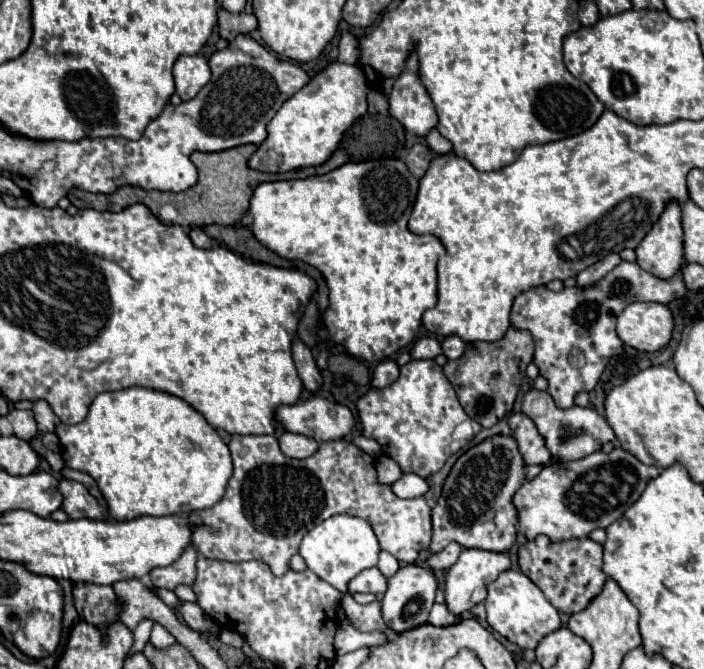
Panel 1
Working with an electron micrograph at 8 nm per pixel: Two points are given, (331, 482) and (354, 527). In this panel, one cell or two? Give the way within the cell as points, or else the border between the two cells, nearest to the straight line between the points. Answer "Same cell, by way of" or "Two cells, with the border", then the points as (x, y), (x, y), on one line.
Two cells, with the border (299, 553), (305, 534), (315, 528), (317, 524), (337, 514), (358, 516), (369, 522), (382, 551)

